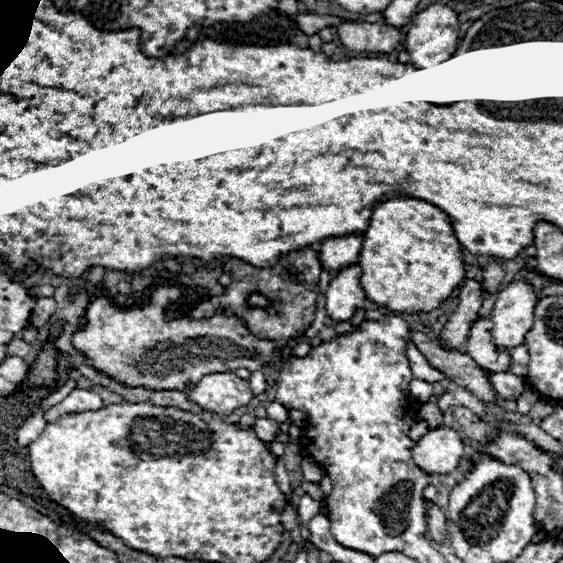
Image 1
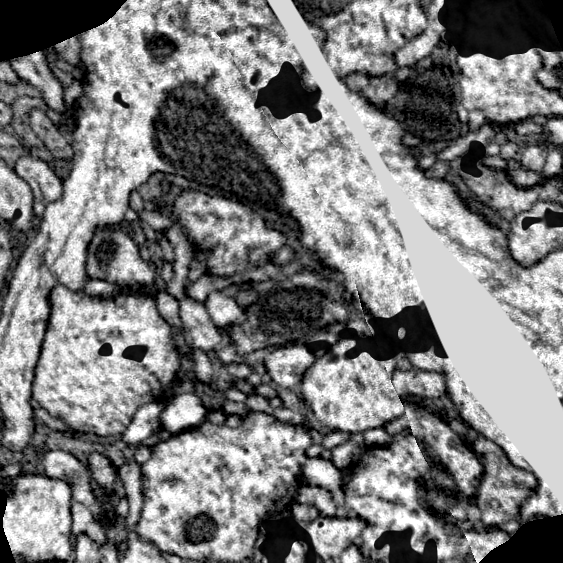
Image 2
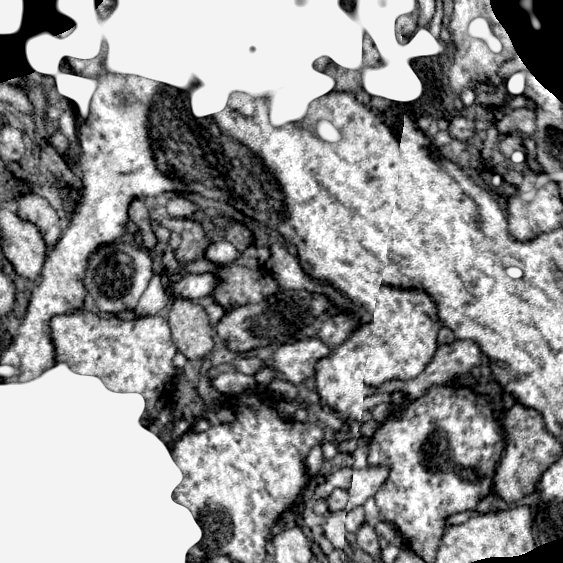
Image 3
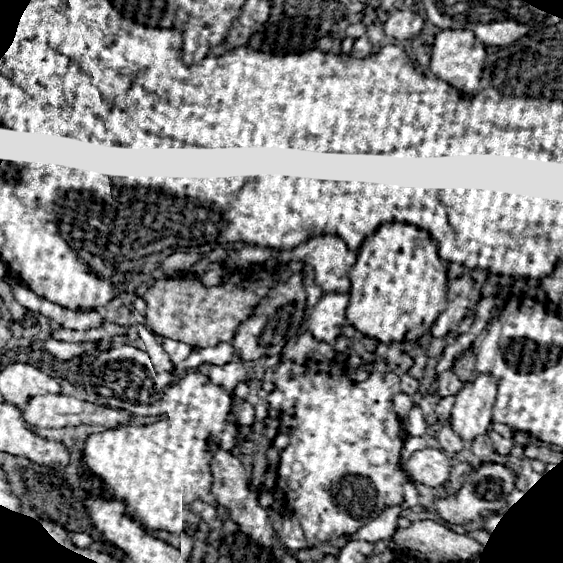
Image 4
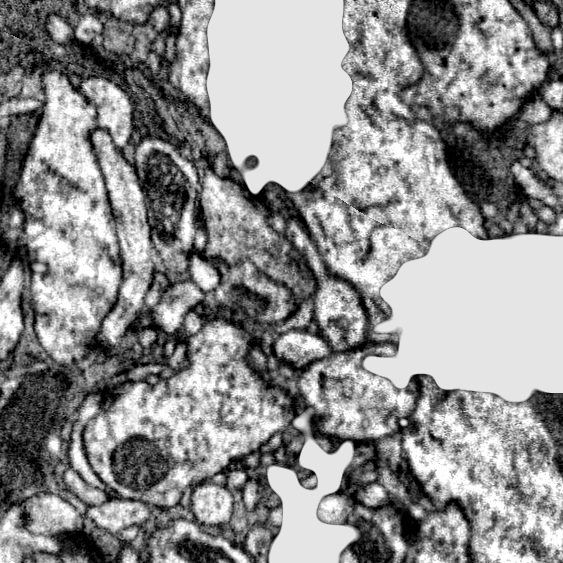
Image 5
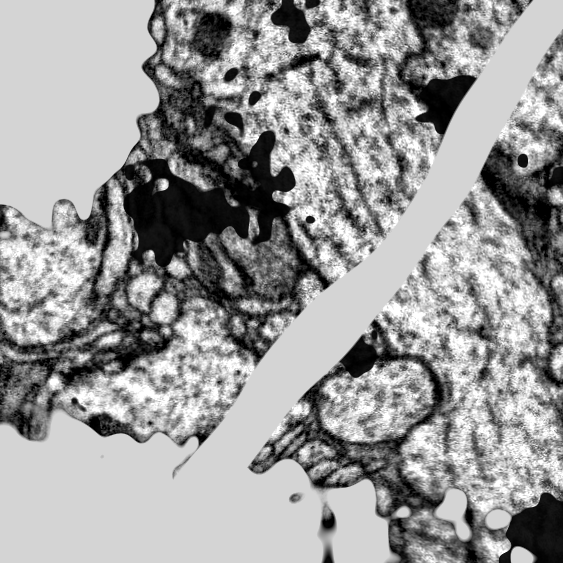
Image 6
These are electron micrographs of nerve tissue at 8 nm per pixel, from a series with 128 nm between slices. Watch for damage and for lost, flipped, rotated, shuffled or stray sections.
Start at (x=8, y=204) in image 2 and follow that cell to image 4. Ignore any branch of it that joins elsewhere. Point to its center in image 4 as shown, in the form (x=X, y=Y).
(x=51, y=410)

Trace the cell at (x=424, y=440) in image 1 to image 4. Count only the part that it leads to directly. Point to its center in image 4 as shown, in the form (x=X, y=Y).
(x=429, y=467)

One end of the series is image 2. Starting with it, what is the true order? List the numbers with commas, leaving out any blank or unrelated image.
2, 3, 4, 5, 6, 1

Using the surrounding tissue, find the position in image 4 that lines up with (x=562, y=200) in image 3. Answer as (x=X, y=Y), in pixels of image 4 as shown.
(x=474, y=44)

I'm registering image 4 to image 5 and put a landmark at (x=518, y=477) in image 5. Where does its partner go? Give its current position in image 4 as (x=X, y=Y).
(x=556, y=149)

